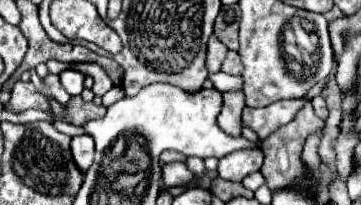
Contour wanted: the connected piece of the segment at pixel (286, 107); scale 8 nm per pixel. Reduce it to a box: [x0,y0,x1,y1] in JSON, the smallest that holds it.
[242,99,304,141]

